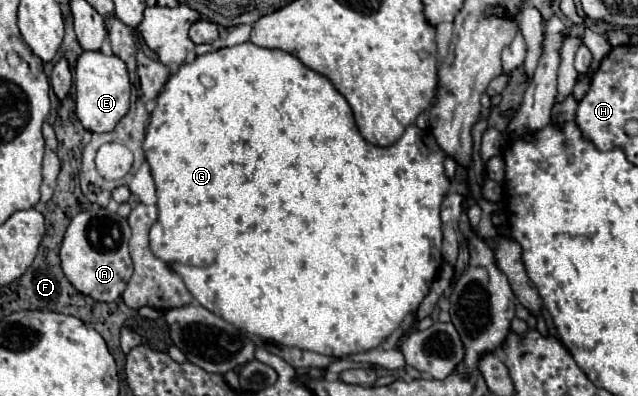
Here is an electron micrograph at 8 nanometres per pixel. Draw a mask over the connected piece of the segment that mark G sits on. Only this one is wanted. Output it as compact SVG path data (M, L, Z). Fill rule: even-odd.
M241 43L201 55L193 63L181 65L179 73L169 77L165 91L157 97L157 107L151 113L143 141L143 151L157 185L159 209L159 219L151 227L151 251L181 275L199 305L223 317L237 329L279 345L333 357L375 349L401 327L411 311L417 309L437 275L437 265L441 263L441 253L437 249L441 247L439 207L449 189L449 179L443 169L443 149L439 149L435 141L433 145L427 145L427 137L431 135L409 125L401 139L391 147L367 143L357 131L349 103L331 81L281 49L263 49L253 43Z

